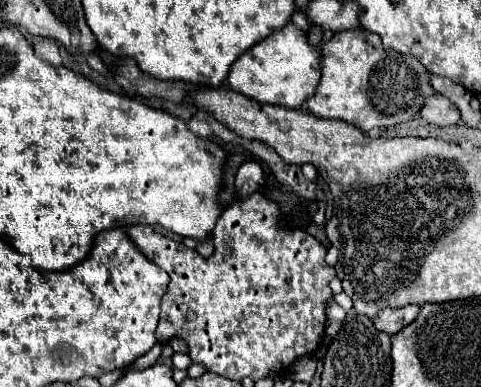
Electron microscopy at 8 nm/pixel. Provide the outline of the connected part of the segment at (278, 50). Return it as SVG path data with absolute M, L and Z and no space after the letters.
M288 23L280 31L250 47L234 61L228 75L228 85L254 101L300 109L304 101L316 91L316 85L320 81L320 63L322 49L310 45L308 35L296 25Z

